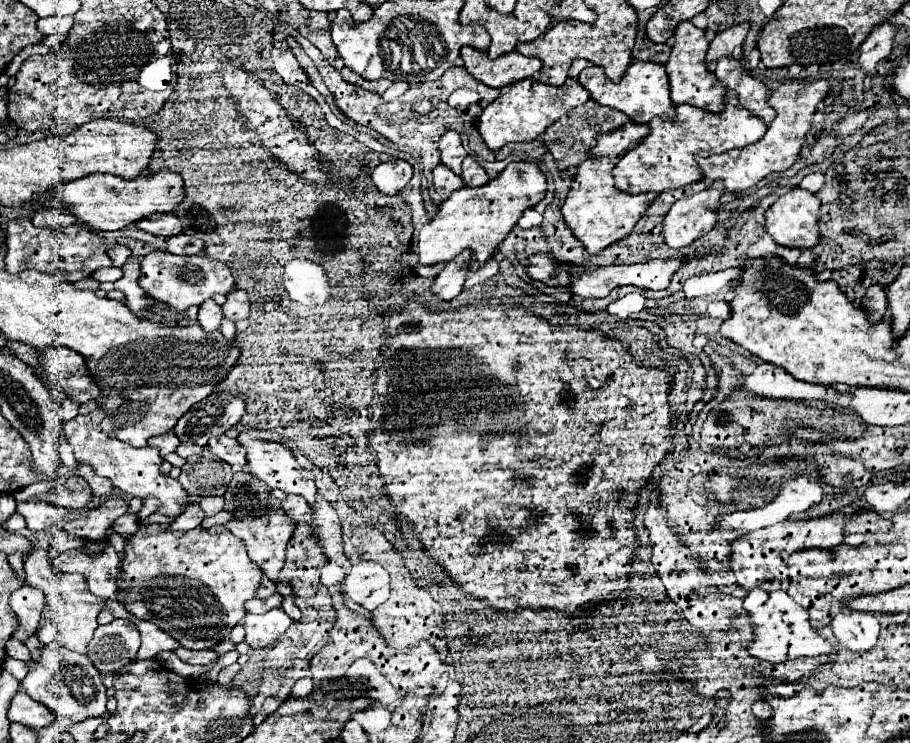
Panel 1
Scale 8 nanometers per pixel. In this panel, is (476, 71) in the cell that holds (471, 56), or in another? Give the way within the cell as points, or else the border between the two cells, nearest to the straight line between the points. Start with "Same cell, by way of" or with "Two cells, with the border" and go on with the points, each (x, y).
Same cell, by way of (483, 65)

